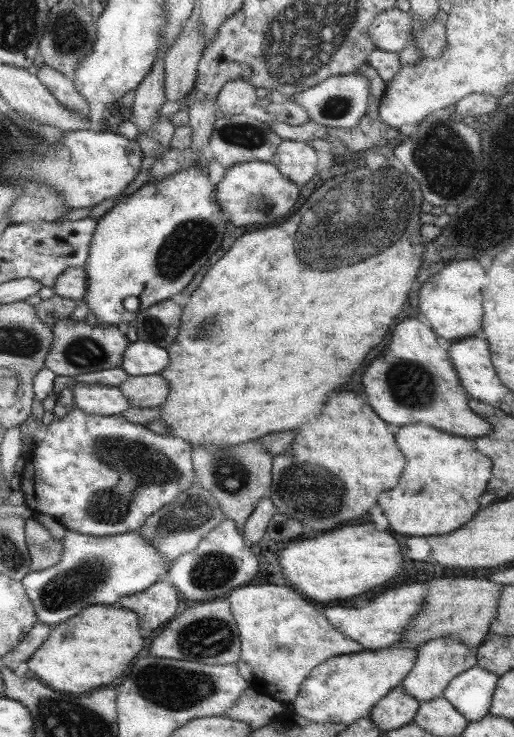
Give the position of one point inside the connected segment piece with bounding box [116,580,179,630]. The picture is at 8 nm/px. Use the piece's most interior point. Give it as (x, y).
(156, 604)

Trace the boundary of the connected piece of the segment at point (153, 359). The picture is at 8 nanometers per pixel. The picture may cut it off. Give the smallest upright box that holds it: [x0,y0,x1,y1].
[120,342,167,376]

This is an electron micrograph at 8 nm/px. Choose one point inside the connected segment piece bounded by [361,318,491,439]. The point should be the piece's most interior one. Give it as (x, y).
(414, 381)

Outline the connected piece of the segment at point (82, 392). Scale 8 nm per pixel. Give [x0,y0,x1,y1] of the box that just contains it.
[72,384,127,416]

